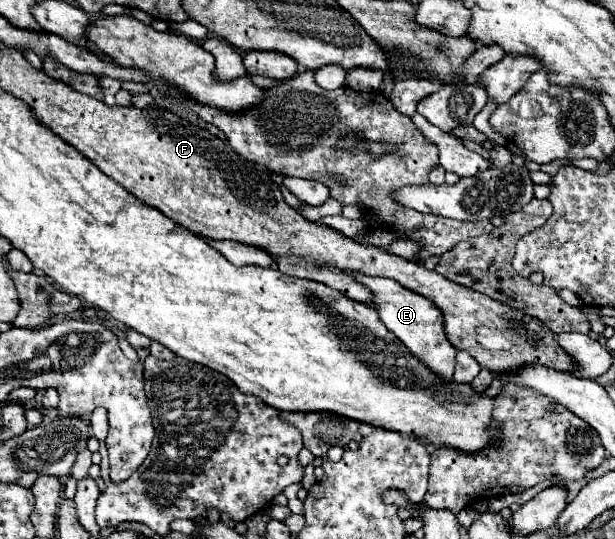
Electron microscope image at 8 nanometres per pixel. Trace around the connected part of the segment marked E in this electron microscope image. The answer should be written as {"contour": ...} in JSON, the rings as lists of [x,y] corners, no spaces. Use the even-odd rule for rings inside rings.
{"contour":[[[347,272],[349,276],[353,276],[359,284],[363,284],[365,288],[369,288],[371,292],[371,302],[375,304],[383,324],[423,362],[427,364],[435,374],[439,374],[441,378],[449,380],[453,376],[453,368],[455,368],[455,354],[457,350],[451,346],[451,342],[445,336],[445,326],[443,326],[443,314],[441,310],[427,300],[421,294],[415,294],[403,286],[399,286],[395,280],[391,278],[373,278],[373,276],[365,276],[359,272]]]}

